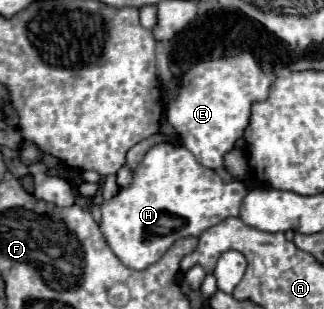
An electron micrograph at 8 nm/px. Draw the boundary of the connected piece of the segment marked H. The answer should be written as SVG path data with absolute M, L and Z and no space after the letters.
M164 143L164 149L150 149L132 173L132 185L120 189L116 197L102 203L100 229L116 253L130 269L146 269L168 249L186 237L200 237L206 229L228 217L240 215L246 187L242 181L222 181L212 169L202 167L182 145Z

